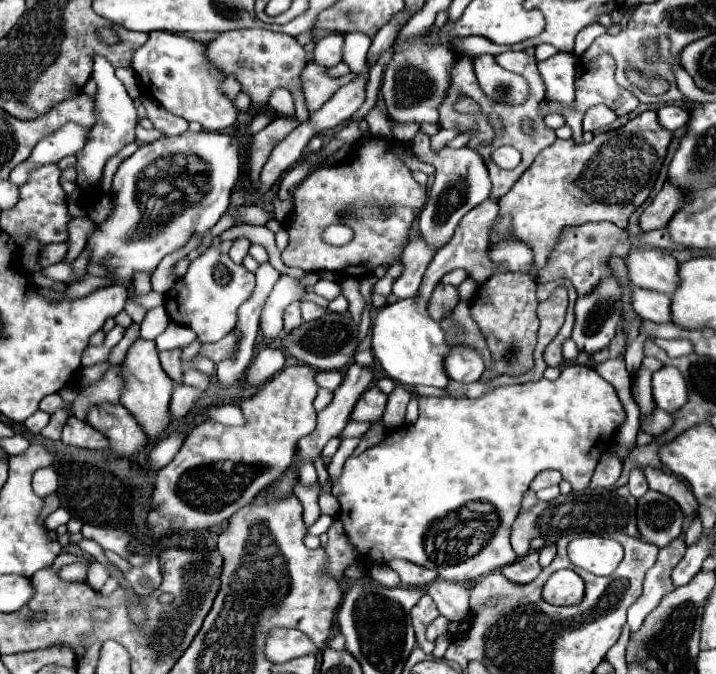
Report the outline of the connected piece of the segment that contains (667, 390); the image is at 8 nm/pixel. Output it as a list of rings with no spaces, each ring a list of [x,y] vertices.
[[[662,367],[652,375],[654,401],[660,409],[674,413],[686,405],[686,381],[676,367]]]

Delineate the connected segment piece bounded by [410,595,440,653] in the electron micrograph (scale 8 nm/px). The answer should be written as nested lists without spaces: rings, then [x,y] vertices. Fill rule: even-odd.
[[[422,595],[422,599],[410,610],[410,620],[415,629],[418,647],[424,649],[424,653],[430,653],[434,649],[433,642],[426,640],[426,627],[438,617],[438,607],[434,607],[434,601],[428,595]]]

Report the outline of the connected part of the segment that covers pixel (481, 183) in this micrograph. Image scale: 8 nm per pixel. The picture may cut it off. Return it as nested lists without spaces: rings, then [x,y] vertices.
[[[422,129],[414,137],[412,151],[416,153],[418,159],[434,165],[434,169],[436,169],[436,181],[434,181],[428,201],[420,213],[420,235],[424,237],[424,241],[430,247],[440,249],[440,247],[444,247],[444,243],[450,243],[460,219],[470,209],[474,209],[476,205],[480,205],[482,201],[486,201],[490,197],[488,171],[486,171],[482,157],[470,147],[462,147],[462,149],[444,147],[438,155],[434,155],[431,150],[431,139]]]

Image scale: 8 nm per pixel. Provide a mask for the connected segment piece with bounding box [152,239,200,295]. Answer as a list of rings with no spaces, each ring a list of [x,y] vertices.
[[[192,239],[186,247],[174,251],[174,253],[170,253],[170,255],[166,255],[166,257],[162,259],[162,263],[158,265],[158,269],[154,271],[154,275],[152,275],[152,289],[158,291],[160,295],[164,295],[164,293],[172,287],[172,283],[176,281],[176,277],[174,277],[174,267],[176,267],[176,263],[178,263],[180,259],[184,259],[184,257],[186,257],[192,249],[196,249],[198,245],[200,245],[200,241],[198,241],[198,239]]]

